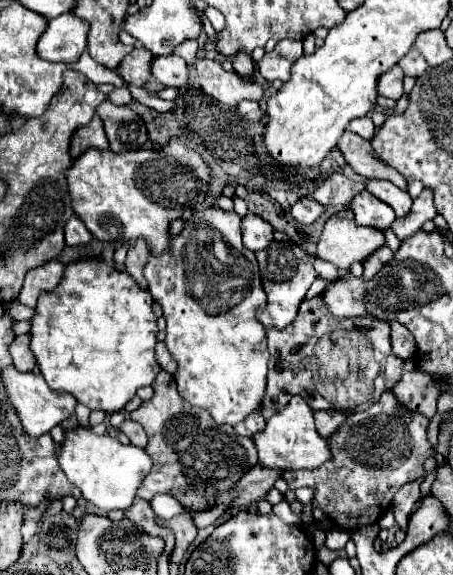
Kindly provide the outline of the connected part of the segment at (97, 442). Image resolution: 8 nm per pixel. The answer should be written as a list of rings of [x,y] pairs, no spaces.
[[[87,428],[67,432],[67,440],[61,444],[57,458],[65,476],[83,492],[83,498],[105,512],[129,510],[139,486],[153,468],[153,460],[143,448],[137,448],[133,444],[125,446],[109,434],[97,436]]]

